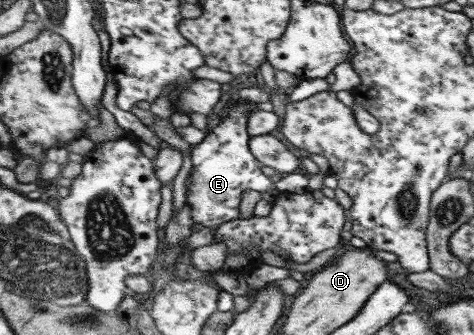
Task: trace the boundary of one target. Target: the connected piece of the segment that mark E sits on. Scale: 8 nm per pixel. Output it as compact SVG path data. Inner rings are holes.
M249 103L234 104L227 117L205 133L199 144L191 147L191 171L185 179L185 206L191 208L191 220L201 226L216 227L218 224L240 218L239 202L244 190L267 192L275 190L269 177L263 175L260 164L248 149L250 137L245 130Z

